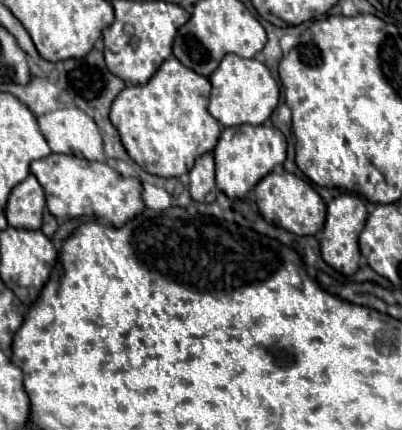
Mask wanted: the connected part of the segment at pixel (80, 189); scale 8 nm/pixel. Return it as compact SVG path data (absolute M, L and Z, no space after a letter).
M50 153L44 159L32 161L30 173L40 181L46 193L46 207L58 219L88 215L120 227L144 209L144 203L140 199L140 181L120 175L118 171L100 161L88 161L78 155Z

